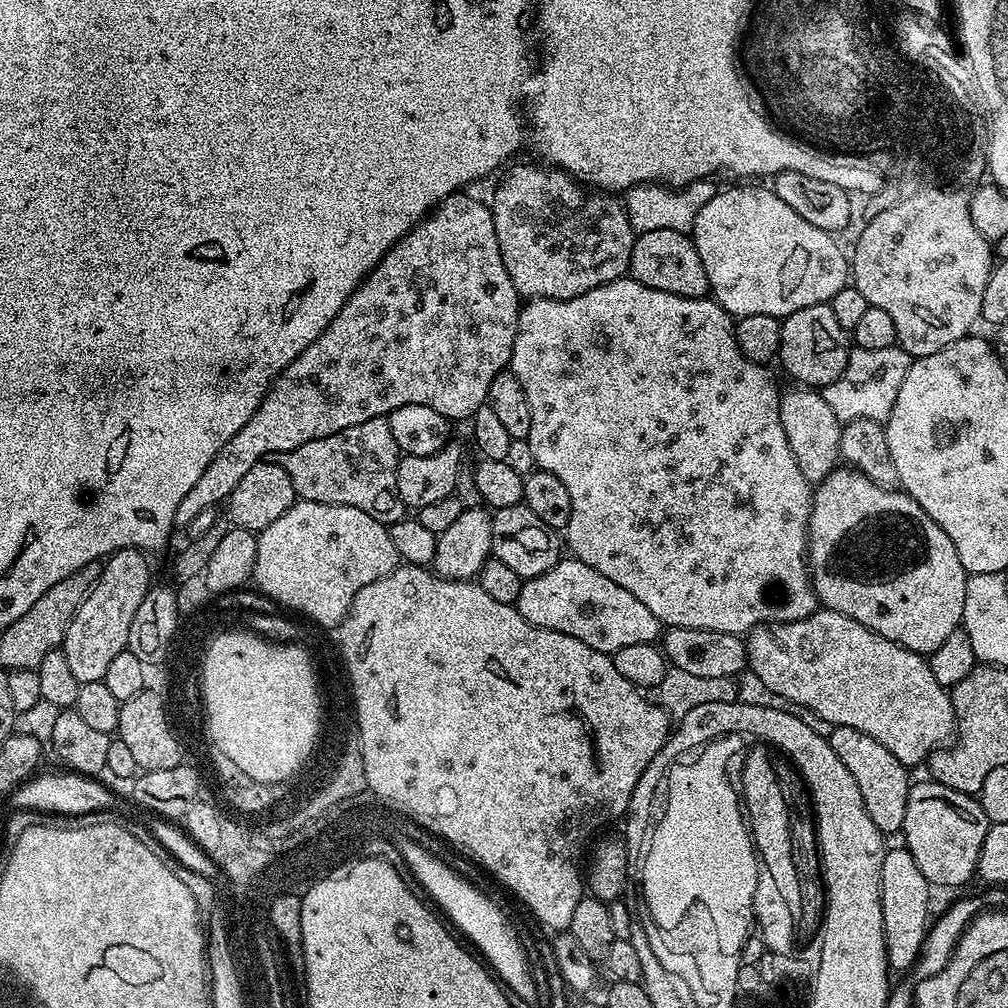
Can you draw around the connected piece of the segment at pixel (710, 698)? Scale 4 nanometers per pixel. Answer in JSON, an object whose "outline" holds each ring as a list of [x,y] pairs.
{"outline":[[[669,667],[666,678],[662,678],[660,687],[655,689],[654,696],[660,707],[676,718],[685,716],[687,712],[694,710],[694,706],[702,706],[706,702],[734,704],[739,701],[746,706],[766,706],[774,710],[782,710],[786,714],[794,714],[794,718],[806,722],[806,726],[810,726],[810,730],[814,730],[814,734],[828,737],[830,734],[834,734],[836,729],[835,724],[826,722],[826,718],[814,714],[814,710],[806,710],[806,706],[798,706],[798,702],[790,702],[790,698],[782,698],[782,694],[774,694],[774,690],[766,690],[762,678],[758,678],[750,670],[741,672],[737,677],[698,678],[694,674],[686,674],[686,670]]]}

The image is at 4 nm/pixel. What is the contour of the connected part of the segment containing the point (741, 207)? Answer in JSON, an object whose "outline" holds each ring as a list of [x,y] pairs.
{"outline":[[[768,186],[717,191],[716,196],[702,206],[690,235],[698,250],[698,258],[702,258],[702,266],[706,266],[711,295],[736,318],[750,314],[783,318],[806,306],[826,304],[850,280],[850,260],[836,245],[837,237],[818,230],[818,226],[810,226],[806,218],[798,218],[798,214],[794,214],[794,210],[790,210],[790,206],[786,206],[786,202],[782,202],[782,198]]]}

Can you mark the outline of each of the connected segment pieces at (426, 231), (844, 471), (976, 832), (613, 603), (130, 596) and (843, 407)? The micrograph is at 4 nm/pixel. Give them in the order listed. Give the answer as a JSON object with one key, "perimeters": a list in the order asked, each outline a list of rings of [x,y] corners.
{"perimeters":[[[[464,195],[447,196],[413,226],[361,280],[323,334],[280,371],[256,413],[214,454],[190,494],[182,498],[176,511],[177,525],[186,526],[198,514],[215,509],[215,504],[223,505],[250,466],[305,442],[338,434],[338,430],[375,416],[387,417],[389,412],[411,404],[430,406],[449,422],[471,421],[476,411],[487,405],[490,382],[512,362],[522,298],[514,290],[506,266],[502,266],[491,207]]],[[[851,466],[837,467],[826,479],[815,485],[812,514],[808,523],[808,544],[809,571],[813,588],[816,591],[817,601],[827,611],[846,614],[846,618],[854,618],[854,622],[862,622],[862,626],[874,630],[874,634],[882,634],[882,638],[890,638],[890,642],[898,642],[906,650],[921,654],[930,654],[938,650],[938,646],[942,646],[942,642],[946,642],[946,638],[950,638],[950,634],[954,634],[954,630],[961,627],[969,573],[964,571],[962,562],[958,562],[958,550],[954,550],[954,542],[946,538],[946,530],[942,530],[942,526],[938,526],[938,522],[934,522],[934,518],[930,518],[930,514],[926,514],[926,510],[922,510],[922,506],[918,506],[918,502],[914,502],[914,498],[907,492],[876,484],[869,476],[862,475]]],[[[931,778],[911,785],[906,798],[906,818],[902,829],[903,843],[929,885],[940,888],[960,888],[971,876],[977,875],[982,842],[990,827],[988,815],[975,795],[942,786]]],[[[575,558],[561,559],[559,564],[546,570],[546,574],[527,577],[514,607],[522,614],[522,618],[526,618],[526,622],[530,622],[536,628],[554,630],[558,634],[570,634],[570,638],[578,638],[578,642],[586,642],[586,646],[609,654],[622,650],[622,646],[653,643],[662,632],[660,620],[654,618],[649,608],[642,606],[642,602],[634,598],[634,594],[622,590],[622,586],[610,582],[610,578],[605,578],[603,574],[598,574],[598,570]]],[[[119,548],[112,553],[103,561],[98,582],[92,587],[82,606],[78,606],[66,630],[62,651],[66,654],[66,662],[70,665],[74,678],[81,682],[103,680],[106,666],[110,666],[110,661],[127,649],[127,638],[135,611],[142,605],[154,580],[144,556],[143,551],[134,548]]],[[[899,346],[886,350],[862,350],[853,347],[848,353],[846,370],[829,388],[823,389],[826,406],[834,410],[841,422],[850,420],[887,421],[894,410],[894,398],[898,398],[898,389],[906,378],[906,370],[910,370],[914,357]]]]}

